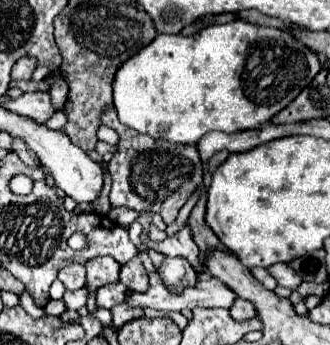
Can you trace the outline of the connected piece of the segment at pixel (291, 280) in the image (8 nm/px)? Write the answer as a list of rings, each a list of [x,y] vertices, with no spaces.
[[[275,264],[275,266],[271,266],[269,272],[273,274],[273,278],[277,280],[279,286],[285,286],[289,290],[297,290],[299,284],[303,282],[299,278],[299,274],[295,274],[295,270],[291,270],[287,264]]]

